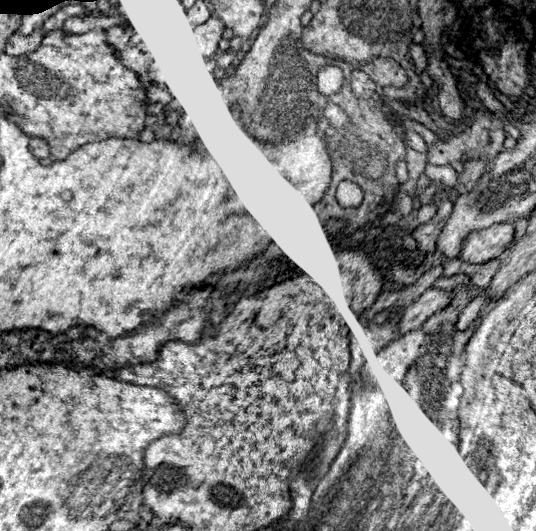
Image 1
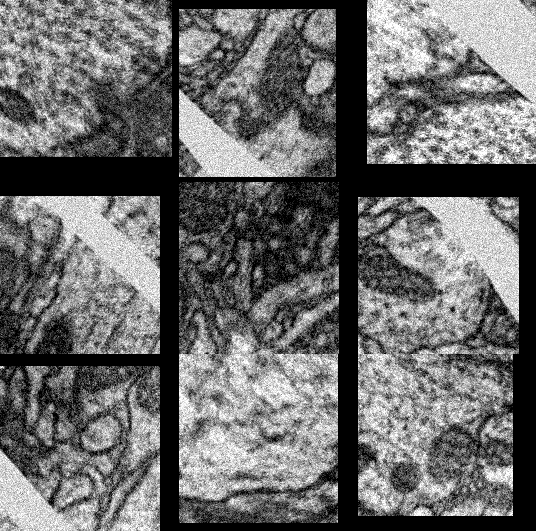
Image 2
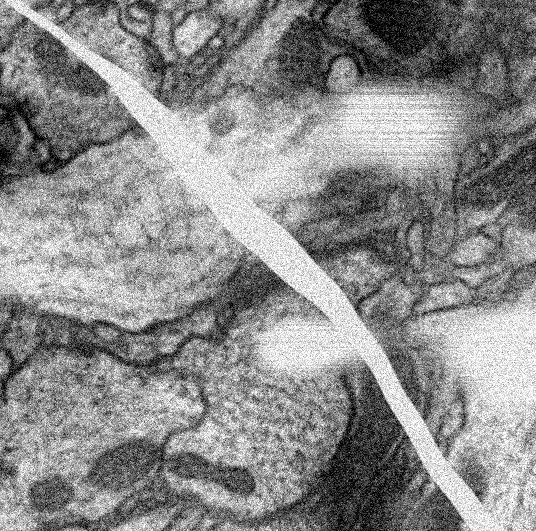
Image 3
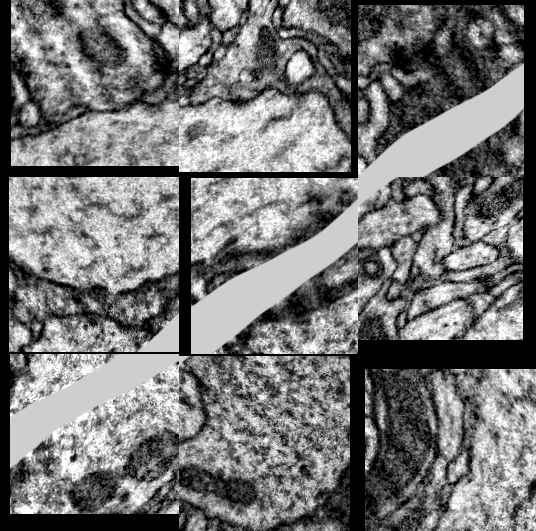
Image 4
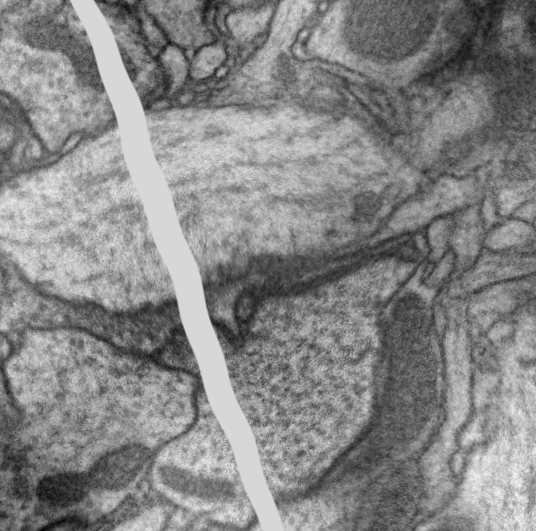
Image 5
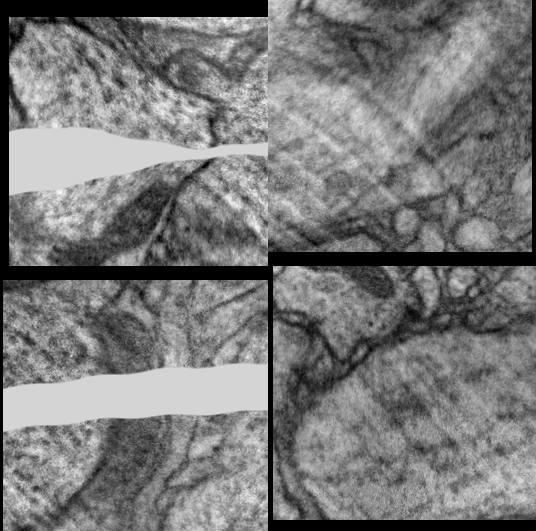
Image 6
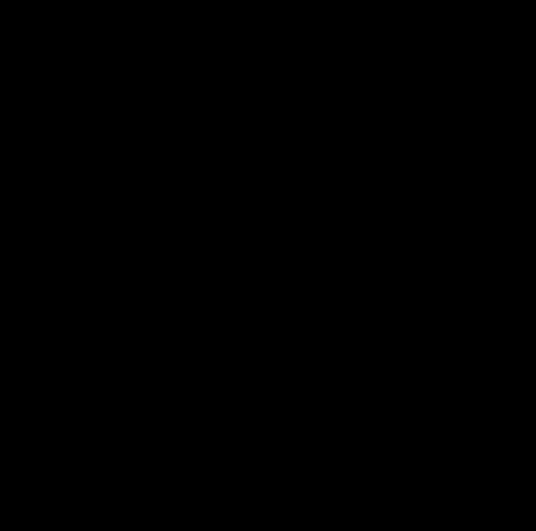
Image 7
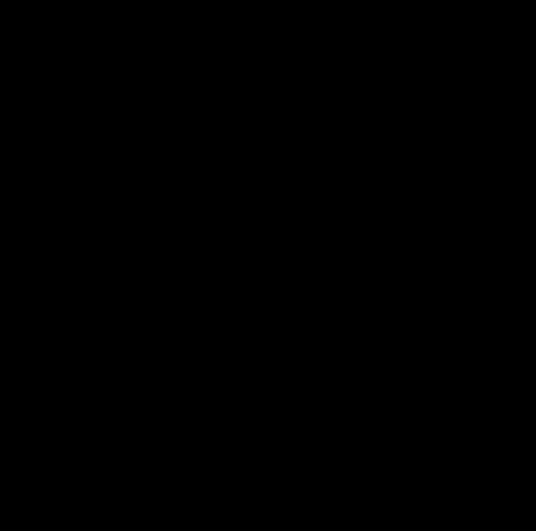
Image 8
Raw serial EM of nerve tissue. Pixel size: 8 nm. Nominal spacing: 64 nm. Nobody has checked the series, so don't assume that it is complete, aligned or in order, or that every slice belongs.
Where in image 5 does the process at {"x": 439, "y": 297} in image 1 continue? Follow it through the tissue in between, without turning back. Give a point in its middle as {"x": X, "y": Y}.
{"x": 490, "y": 268}

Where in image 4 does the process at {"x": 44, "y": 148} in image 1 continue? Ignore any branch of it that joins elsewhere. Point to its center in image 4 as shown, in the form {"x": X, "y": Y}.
{"x": 30, "y": 116}

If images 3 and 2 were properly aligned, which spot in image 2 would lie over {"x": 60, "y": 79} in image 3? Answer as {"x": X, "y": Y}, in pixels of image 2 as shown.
{"x": 383, "y": 283}

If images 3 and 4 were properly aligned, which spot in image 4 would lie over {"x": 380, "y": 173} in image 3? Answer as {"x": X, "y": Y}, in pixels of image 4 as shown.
{"x": 342, "y": 165}

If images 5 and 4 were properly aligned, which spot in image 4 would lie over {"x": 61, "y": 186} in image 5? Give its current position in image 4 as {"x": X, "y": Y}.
{"x": 56, "y": 158}

